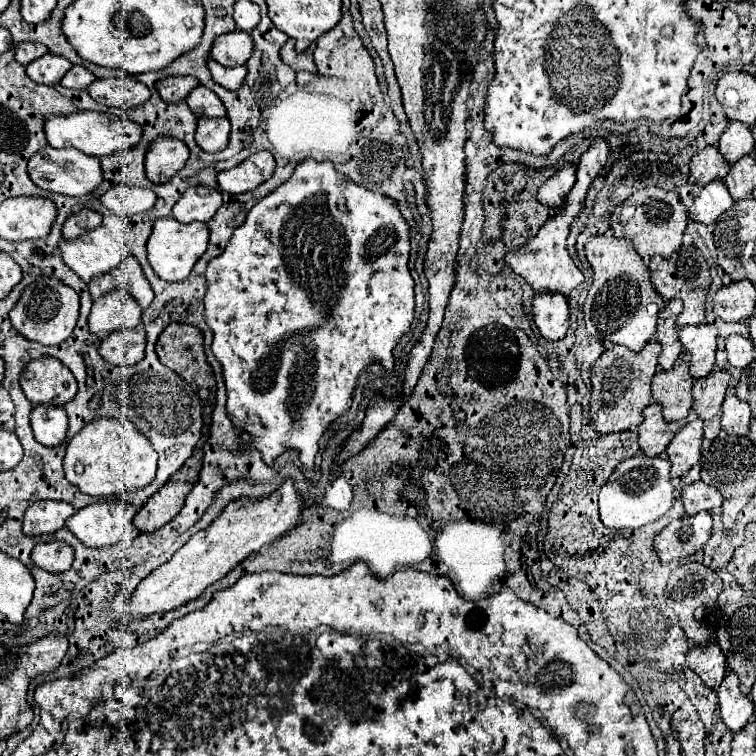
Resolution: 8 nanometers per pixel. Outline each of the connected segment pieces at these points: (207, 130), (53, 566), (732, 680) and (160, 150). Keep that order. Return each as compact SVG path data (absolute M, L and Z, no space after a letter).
M199 118L195 130L195 142L201 150L213 154L227 148L229 142L229 120L227 118Z
M47 542L47 544L37 544L31 552L31 560L35 562L37 568L51 572L51 574L61 574L71 568L73 564L73 550L65 542Z
M733 670L727 672L727 676L723 678L721 686L717 688L717 696L719 696L723 722L733 732L741 730L753 718L753 700L741 692L739 678Z
M161 138L155 140L145 156L145 172L153 184L169 182L179 170L185 168L189 160L189 150L181 140Z

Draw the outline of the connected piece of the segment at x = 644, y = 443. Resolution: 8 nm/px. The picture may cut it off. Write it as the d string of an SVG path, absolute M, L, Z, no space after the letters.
M651 404L645 408L645 420L637 428L639 446L647 456L659 456L665 452L675 432L669 428L669 422L661 414L661 404Z

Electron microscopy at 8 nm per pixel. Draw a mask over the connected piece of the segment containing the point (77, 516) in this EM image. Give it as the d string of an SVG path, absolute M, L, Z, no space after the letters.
M97 502L77 510L65 528L87 548L103 548L131 542L139 532L133 528L137 508L129 502Z

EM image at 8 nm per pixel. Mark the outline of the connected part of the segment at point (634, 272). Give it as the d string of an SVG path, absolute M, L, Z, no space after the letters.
M593 236L585 246L587 260L593 268L593 288L583 306L585 328L591 336L623 344L633 352L639 352L649 342L657 328L657 318L665 306L661 294L655 290L649 268L635 252L633 244L615 236Z

